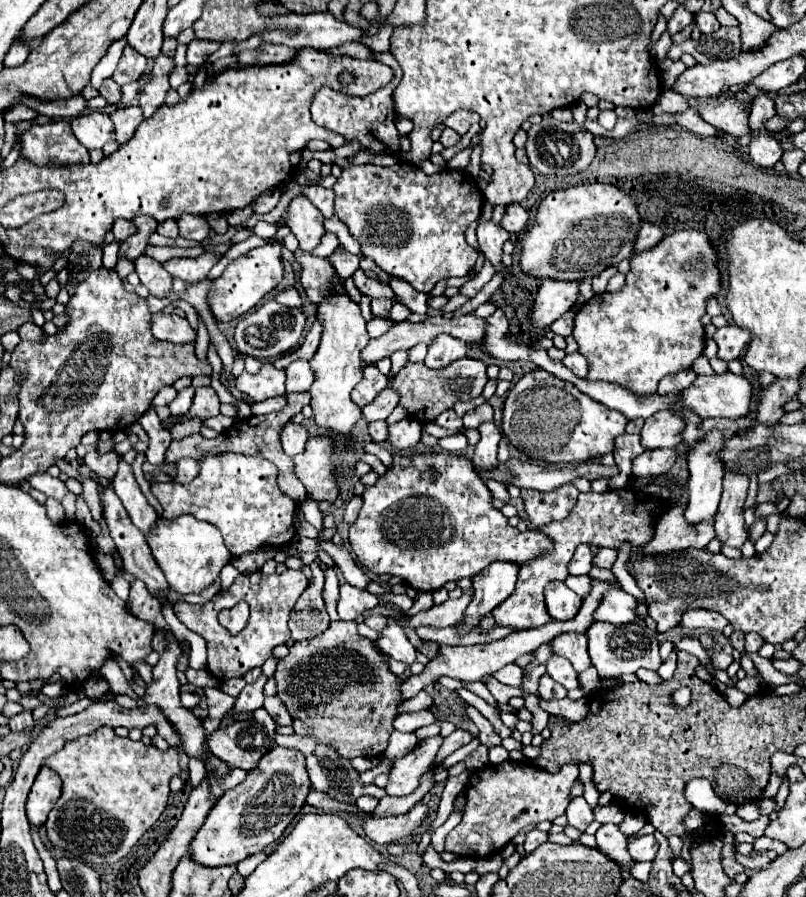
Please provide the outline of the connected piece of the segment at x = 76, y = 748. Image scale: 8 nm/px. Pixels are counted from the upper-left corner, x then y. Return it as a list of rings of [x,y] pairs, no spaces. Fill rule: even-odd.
[[[101,726],[99,730],[95,730],[95,732],[89,734],[89,736],[81,736],[81,738],[77,738],[77,740],[73,740],[73,742],[67,742],[57,754],[51,754],[51,756],[45,760],[45,764],[47,764],[49,768],[53,768],[53,770],[61,776],[61,780],[63,780],[61,798],[57,800],[55,808],[49,812],[49,818],[47,818],[47,822],[45,822],[47,836],[49,836],[49,840],[51,840],[55,846],[63,848],[67,854],[71,854],[71,856],[75,856],[75,858],[81,858],[81,860],[87,862],[87,864],[113,864],[113,862],[119,862],[123,856],[127,856],[127,854],[131,852],[131,848],[137,844],[137,840],[159,820],[161,812],[163,812],[165,806],[167,806],[169,780],[171,780],[173,776],[179,776],[179,772],[181,772],[181,768],[179,768],[179,748],[175,748],[175,746],[171,748],[171,746],[169,746],[167,750],[159,750],[159,748],[155,748],[153,744],[151,744],[151,746],[145,746],[143,742],[133,742],[131,738],[121,738],[121,736],[115,734],[113,728],[105,728],[105,726]]]

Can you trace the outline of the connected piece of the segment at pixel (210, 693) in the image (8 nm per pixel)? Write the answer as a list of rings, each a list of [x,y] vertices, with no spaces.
[[[205,688],[203,694],[207,696],[207,702],[209,702],[209,718],[203,722],[205,734],[209,736],[211,732],[215,732],[215,728],[219,728],[225,714],[235,706],[235,700],[233,700],[233,696],[225,694],[219,688]]]

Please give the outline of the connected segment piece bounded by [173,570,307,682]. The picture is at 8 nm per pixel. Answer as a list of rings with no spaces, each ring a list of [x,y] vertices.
[[[287,570],[283,574],[239,574],[235,582],[225,590],[225,608],[233,608],[239,600],[249,602],[251,606],[251,620],[237,636],[231,636],[219,622],[217,614],[223,608],[221,602],[207,602],[201,606],[177,602],[173,604],[175,616],[193,632],[205,638],[207,642],[207,670],[219,682],[227,682],[231,678],[243,678],[243,674],[255,666],[263,666],[263,662],[271,656],[273,648],[285,644],[291,638],[289,632],[289,612],[295,606],[297,598],[303,594],[307,586],[307,576],[299,570]]]

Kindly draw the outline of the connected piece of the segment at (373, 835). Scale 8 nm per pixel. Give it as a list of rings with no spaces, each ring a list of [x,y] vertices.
[[[423,802],[415,804],[413,810],[401,816],[387,816],[387,818],[367,818],[363,822],[363,830],[367,838],[375,844],[393,844],[411,834],[427,816],[427,806]]]

